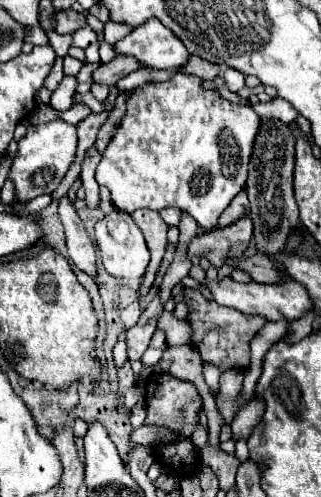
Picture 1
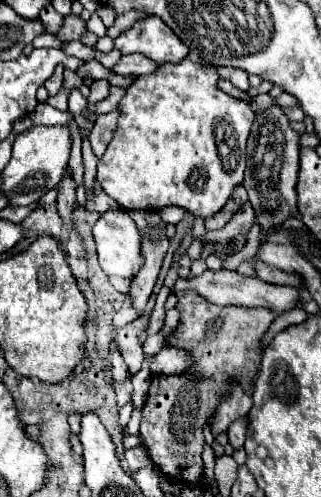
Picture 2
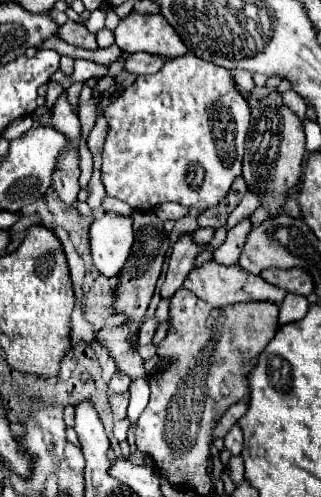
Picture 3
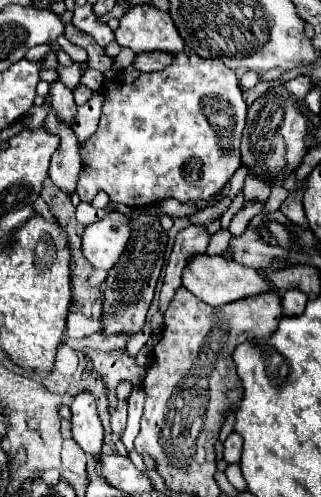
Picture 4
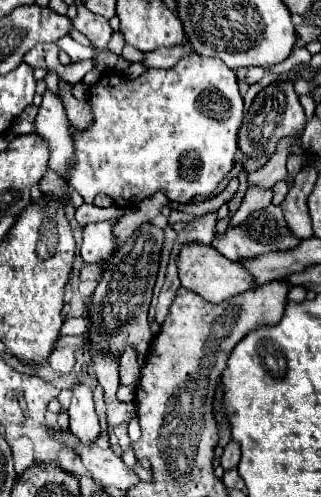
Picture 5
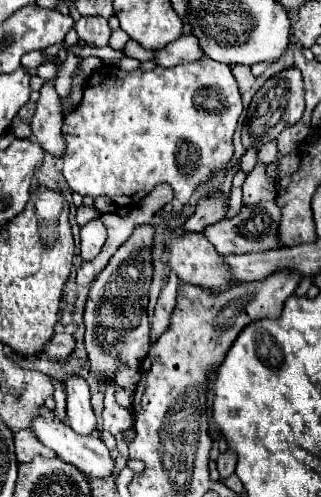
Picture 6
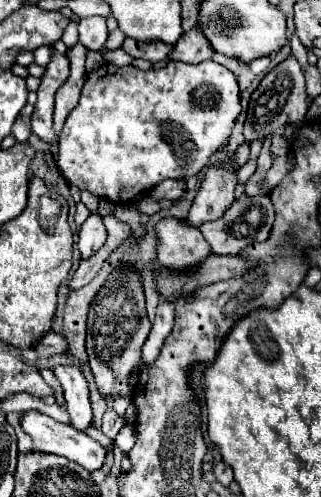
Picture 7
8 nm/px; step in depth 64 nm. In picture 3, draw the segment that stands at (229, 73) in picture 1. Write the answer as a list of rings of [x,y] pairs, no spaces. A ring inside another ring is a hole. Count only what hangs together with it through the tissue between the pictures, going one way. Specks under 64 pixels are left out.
[[[236,70],[236,72],[234,72],[234,82],[236,82],[236,86],[242,88],[244,92],[252,92],[252,90],[254,90],[254,80],[252,80],[252,74],[250,74],[250,72]]]

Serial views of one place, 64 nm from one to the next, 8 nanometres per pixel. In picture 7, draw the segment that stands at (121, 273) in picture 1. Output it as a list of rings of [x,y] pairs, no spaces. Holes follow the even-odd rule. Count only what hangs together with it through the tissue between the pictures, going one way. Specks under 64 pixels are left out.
[[[92,214],[80,228],[80,240],[78,240],[78,248],[82,252],[82,258],[90,258],[94,256],[94,252],[98,248],[102,248],[106,242],[106,228],[102,224],[102,218]]]

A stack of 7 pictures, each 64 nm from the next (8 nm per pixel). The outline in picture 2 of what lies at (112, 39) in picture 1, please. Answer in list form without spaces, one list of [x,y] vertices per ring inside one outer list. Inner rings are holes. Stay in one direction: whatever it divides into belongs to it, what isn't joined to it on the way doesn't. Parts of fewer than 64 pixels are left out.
[[[130,10],[122,15],[118,15],[113,26],[107,29],[106,34],[114,40],[122,31],[131,28],[138,19],[144,17],[145,14],[137,10]]]

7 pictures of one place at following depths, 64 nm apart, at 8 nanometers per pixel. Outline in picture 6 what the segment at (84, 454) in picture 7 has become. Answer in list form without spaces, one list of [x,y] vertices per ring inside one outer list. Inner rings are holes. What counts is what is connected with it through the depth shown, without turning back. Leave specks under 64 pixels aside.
[[[38,416],[32,424],[36,438],[50,450],[54,450],[56,454],[62,456],[64,462],[76,464],[84,474],[92,476],[92,478],[114,478],[116,476],[116,460],[110,456],[106,444],[100,440],[98,434],[92,436],[80,436],[76,432],[72,432],[72,428],[68,428],[64,422],[60,420],[44,420],[42,416]]]

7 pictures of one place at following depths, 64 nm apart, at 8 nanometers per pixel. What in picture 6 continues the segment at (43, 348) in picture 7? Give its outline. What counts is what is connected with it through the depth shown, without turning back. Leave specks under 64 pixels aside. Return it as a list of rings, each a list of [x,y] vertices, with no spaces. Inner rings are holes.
[[[60,332],[60,334],[54,334],[54,338],[48,342],[44,354],[46,356],[58,356],[58,358],[62,358],[62,356],[68,356],[74,348],[76,348],[74,336]]]

